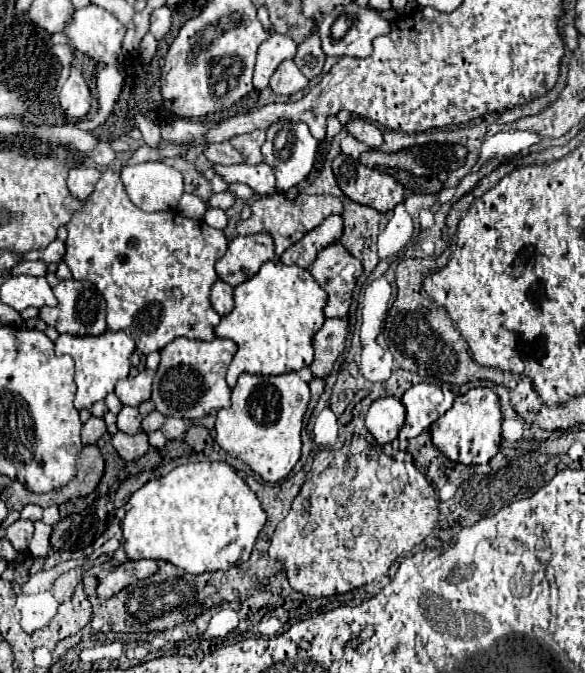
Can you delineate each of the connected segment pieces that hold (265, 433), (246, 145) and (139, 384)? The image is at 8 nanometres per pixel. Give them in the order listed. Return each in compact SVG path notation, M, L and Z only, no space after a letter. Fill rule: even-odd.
M241 373L237 385L233 387L231 407L219 409L219 413L217 413L215 441L229 455L243 461L263 481L277 483L289 475L289 471L295 467L295 463L301 457L301 423L303 423L307 405L309 405L309 385L299 377L299 373L285 373L285 375L277 375L277 377Z
M255 129L255 131L251 131L251 133L233 137L229 143L245 155L245 163L257 165L257 163L263 161L263 155L261 155L261 145L263 145L263 141L265 141L265 131L263 131L263 129Z
M151 369L141 371L137 377L121 379L115 385L115 395L119 397L119 401L123 405L137 407L137 405L141 405L143 401L147 401L151 397L151 379L153 379Z

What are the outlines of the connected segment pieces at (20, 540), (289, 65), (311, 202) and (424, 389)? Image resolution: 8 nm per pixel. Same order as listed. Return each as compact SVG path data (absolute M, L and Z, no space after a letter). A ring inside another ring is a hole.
M19 519L19 521L15 521L13 525L7 527L5 537L15 545L17 551L27 551L29 541L33 537L33 523L25 521L25 519Z
M293 59L283 61L277 71L271 75L271 83L269 87L277 93L277 95L291 95L303 87L307 87L309 79L299 71L299 67L295 65Z
M283 193L273 195L261 195L251 203L253 215L247 221L237 223L239 235L251 235L251 233L269 233L275 239L275 255L281 257L287 247L297 243L307 231L315 229L323 223L325 217L331 213L343 213L343 203L337 197L331 195L305 195L301 193L293 203L285 199Z
M417 383L405 391L401 403L407 409L407 417L399 439L407 441L429 429L429 425L441 415L443 391L439 385L433 383Z

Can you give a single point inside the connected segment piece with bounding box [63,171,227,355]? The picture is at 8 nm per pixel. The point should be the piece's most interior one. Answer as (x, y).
(155, 270)

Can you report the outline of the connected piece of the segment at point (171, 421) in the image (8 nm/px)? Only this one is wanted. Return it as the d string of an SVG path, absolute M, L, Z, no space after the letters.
M167 417L165 425L161 427L161 431L165 433L167 439L183 439L185 431L187 431L187 425L183 419L177 419L177 417Z

